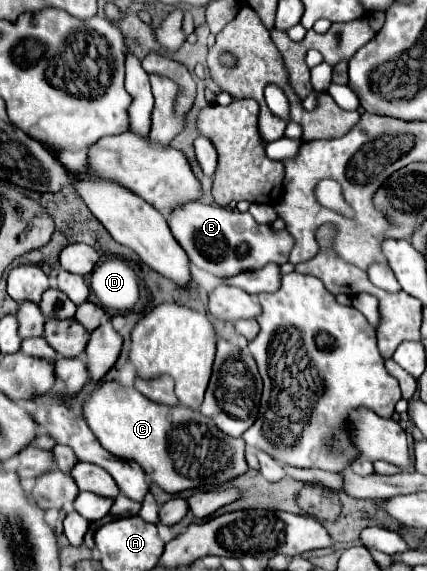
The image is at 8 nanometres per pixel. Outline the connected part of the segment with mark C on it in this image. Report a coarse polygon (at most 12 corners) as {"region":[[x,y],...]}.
{"region":[[116,381],[84,403],[100,445],[166,493],[248,471],[200,411]]}

